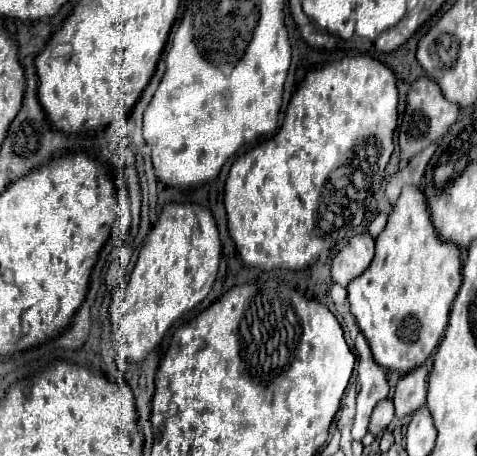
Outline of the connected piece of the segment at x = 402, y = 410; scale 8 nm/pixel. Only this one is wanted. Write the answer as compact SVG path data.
M420 366L408 374L404 374L396 384L394 394L394 406L396 416L412 416L414 410L422 408L426 404L426 392L428 392L428 368Z

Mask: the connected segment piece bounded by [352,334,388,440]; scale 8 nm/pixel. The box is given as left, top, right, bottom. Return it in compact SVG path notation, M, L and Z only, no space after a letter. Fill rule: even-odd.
M358 334L354 344L356 344L356 354L358 354L360 392L358 392L358 406L356 406L352 436L354 440L362 440L362 436L368 432L372 408L388 396L388 380L386 380L384 368L374 362L374 356L366 338Z

